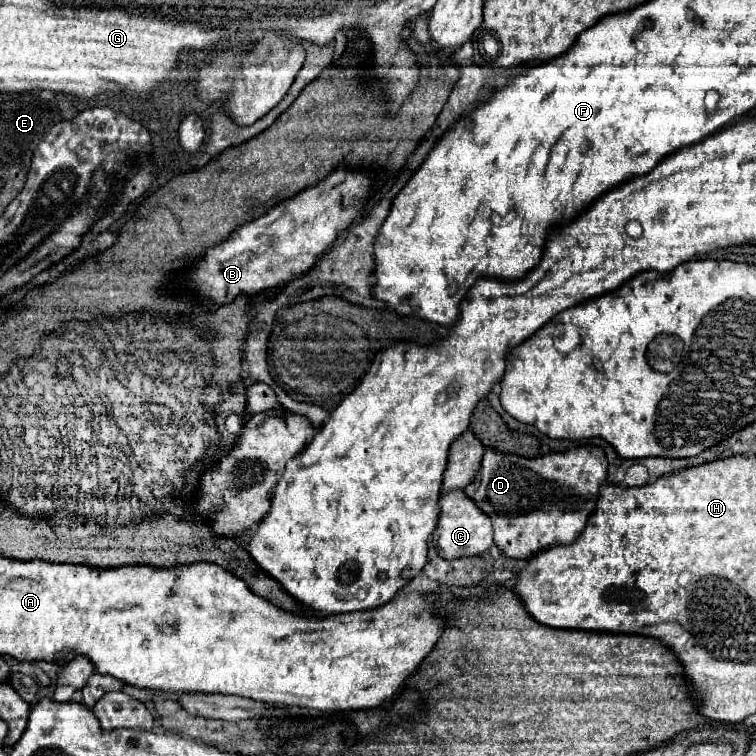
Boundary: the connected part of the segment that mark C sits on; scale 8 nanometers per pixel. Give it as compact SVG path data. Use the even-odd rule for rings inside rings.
M455 489L455 491L443 493L439 499L439 507L441 507L441 515L439 515L439 525L433 533L433 541L437 543L437 553L443 559L483 555L493 545L491 519L483 515L483 511L475 505L473 499L465 495L465 491Z

